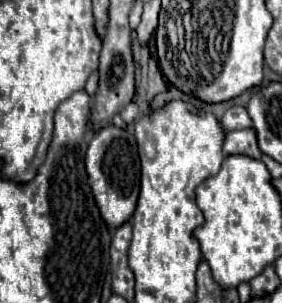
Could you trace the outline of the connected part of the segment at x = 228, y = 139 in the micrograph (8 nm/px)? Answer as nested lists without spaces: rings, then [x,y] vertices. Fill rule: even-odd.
[[[243,128],[243,130],[231,130],[225,136],[223,144],[225,154],[247,154],[251,158],[261,158],[259,146],[257,146],[257,136],[253,128]]]

